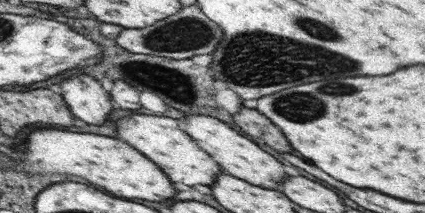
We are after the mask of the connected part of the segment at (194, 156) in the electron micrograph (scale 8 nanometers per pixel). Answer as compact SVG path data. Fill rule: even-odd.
M132 114L126 118L120 118L116 122L116 134L114 138L122 138L122 142L130 142L136 150L142 150L146 158L154 158L174 182L182 182L186 186L196 184L212 184L218 174L222 174L220 166L201 149L200 145L194 144L193 137L184 130L180 130L182 122L176 122L174 118L166 116L150 116L150 114ZM192 138L192 140L190 140Z

